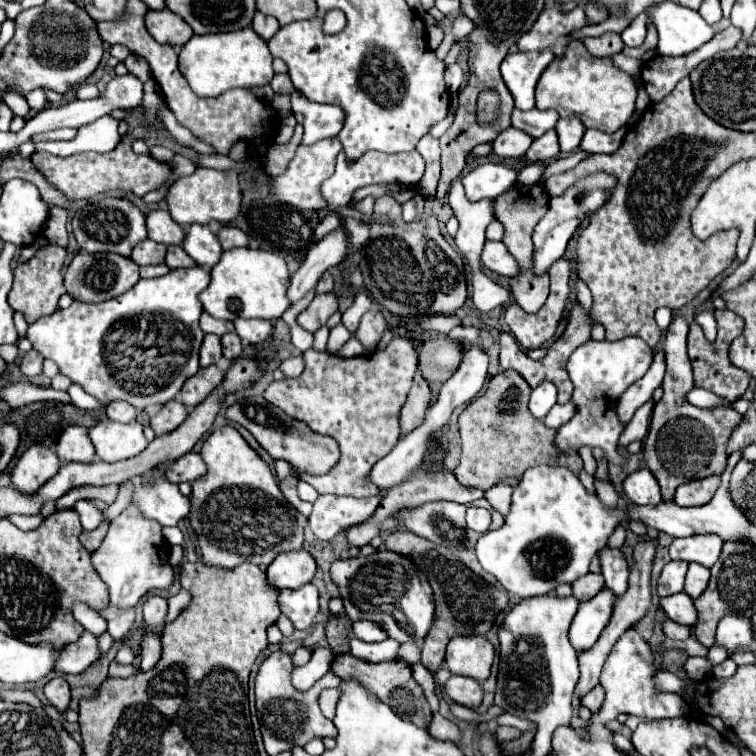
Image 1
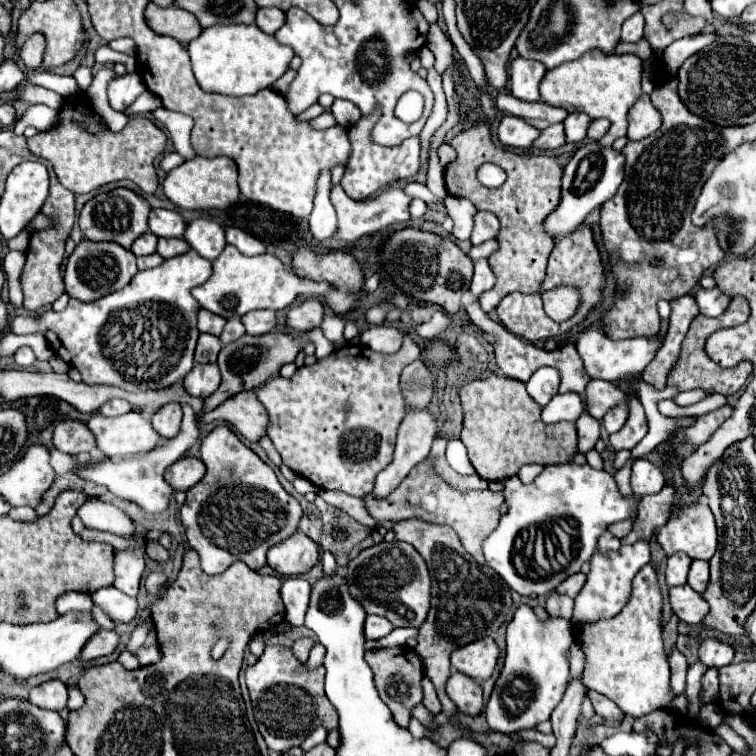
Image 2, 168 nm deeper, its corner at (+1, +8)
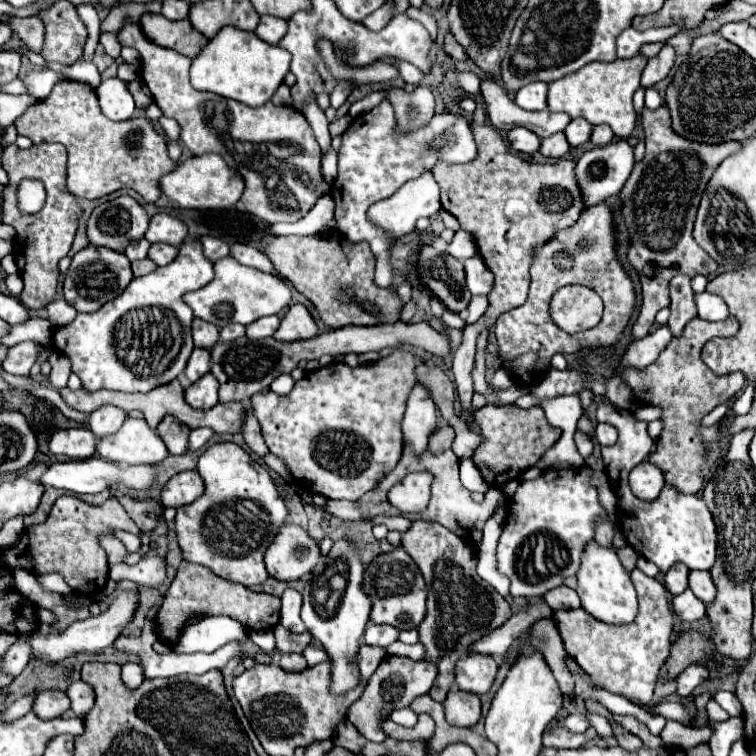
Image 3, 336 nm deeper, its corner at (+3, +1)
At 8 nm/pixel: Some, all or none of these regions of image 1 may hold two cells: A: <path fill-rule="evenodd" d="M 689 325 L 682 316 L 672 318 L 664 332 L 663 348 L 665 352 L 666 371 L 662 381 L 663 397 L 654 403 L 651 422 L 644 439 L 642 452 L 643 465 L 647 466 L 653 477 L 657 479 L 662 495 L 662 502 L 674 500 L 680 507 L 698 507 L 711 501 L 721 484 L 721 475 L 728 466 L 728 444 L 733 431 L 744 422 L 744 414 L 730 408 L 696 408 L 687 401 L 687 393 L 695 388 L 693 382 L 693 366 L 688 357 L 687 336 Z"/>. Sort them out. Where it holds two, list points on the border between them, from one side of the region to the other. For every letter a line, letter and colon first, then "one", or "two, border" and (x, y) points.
A: two, border (719, 476), (709, 475), (705, 478), (684, 482), (675, 490), (674, 499)

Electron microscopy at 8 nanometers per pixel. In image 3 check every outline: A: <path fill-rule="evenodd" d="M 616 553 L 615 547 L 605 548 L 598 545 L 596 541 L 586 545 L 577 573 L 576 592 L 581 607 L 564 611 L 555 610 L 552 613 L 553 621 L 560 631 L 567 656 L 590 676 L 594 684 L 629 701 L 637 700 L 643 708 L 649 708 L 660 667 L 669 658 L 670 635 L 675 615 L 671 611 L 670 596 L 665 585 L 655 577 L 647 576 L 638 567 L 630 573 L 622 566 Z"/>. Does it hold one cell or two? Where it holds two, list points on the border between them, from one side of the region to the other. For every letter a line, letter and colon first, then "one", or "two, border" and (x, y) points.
A: two, border (631, 573), (638, 602), (636, 615), (631, 621), (608, 624), (580, 607)

